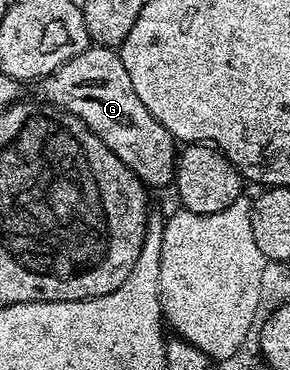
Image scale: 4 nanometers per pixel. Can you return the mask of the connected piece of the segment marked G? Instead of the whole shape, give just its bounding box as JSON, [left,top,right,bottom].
[38,46,178,189]

